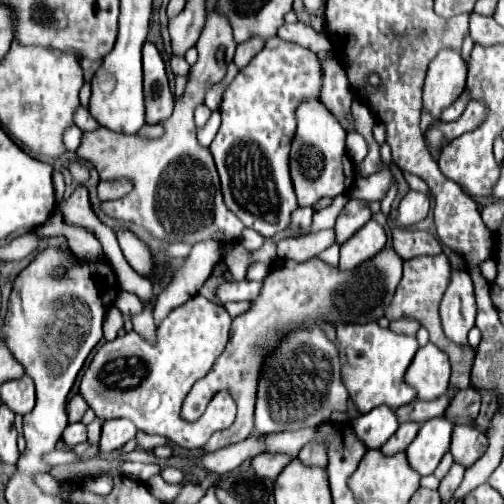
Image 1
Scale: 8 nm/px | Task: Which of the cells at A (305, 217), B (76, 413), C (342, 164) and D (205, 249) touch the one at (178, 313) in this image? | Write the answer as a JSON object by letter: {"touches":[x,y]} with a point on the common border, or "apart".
{"A":"apart","B":{"touches":[84,400]},"C":"apart","D":{"touches":[176,307]}}

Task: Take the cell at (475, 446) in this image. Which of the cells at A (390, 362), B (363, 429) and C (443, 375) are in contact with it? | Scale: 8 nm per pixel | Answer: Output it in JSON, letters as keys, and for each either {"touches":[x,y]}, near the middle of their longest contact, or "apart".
{"A":"apart","B":"apart","C":"apart"}

